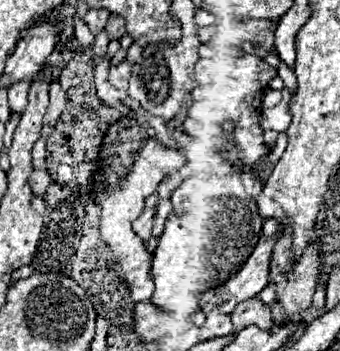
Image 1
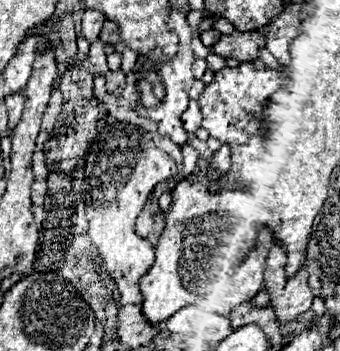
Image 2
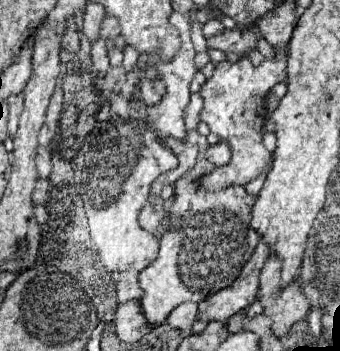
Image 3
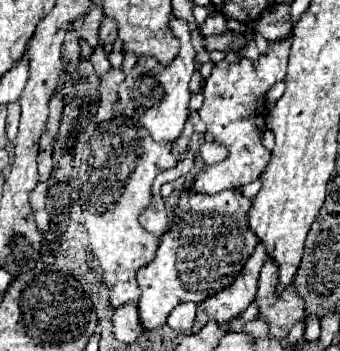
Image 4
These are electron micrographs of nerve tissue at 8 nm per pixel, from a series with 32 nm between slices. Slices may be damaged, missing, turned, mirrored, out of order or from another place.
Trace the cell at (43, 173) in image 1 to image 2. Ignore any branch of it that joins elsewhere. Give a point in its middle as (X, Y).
(39, 190)

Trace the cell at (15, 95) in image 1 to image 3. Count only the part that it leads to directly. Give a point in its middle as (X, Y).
(16, 102)

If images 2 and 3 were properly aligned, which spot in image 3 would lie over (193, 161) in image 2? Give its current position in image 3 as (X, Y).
(195, 156)

